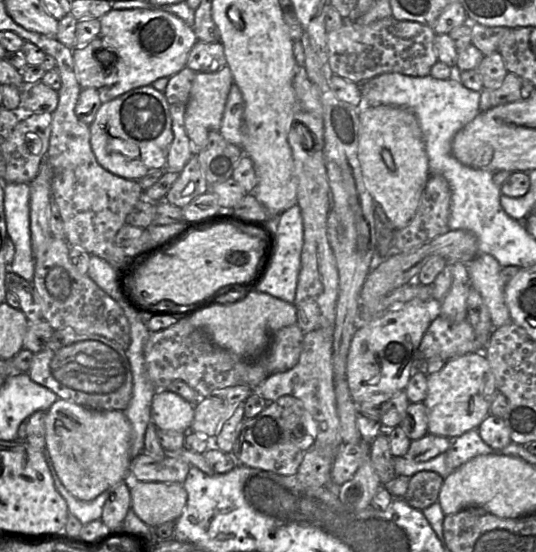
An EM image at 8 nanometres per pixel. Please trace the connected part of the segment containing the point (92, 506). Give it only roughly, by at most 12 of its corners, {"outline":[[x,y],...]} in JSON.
{"outline":[[48,450],[44,458],[69,514],[82,525],[100,519],[109,490],[81,501],[61,483]]}

